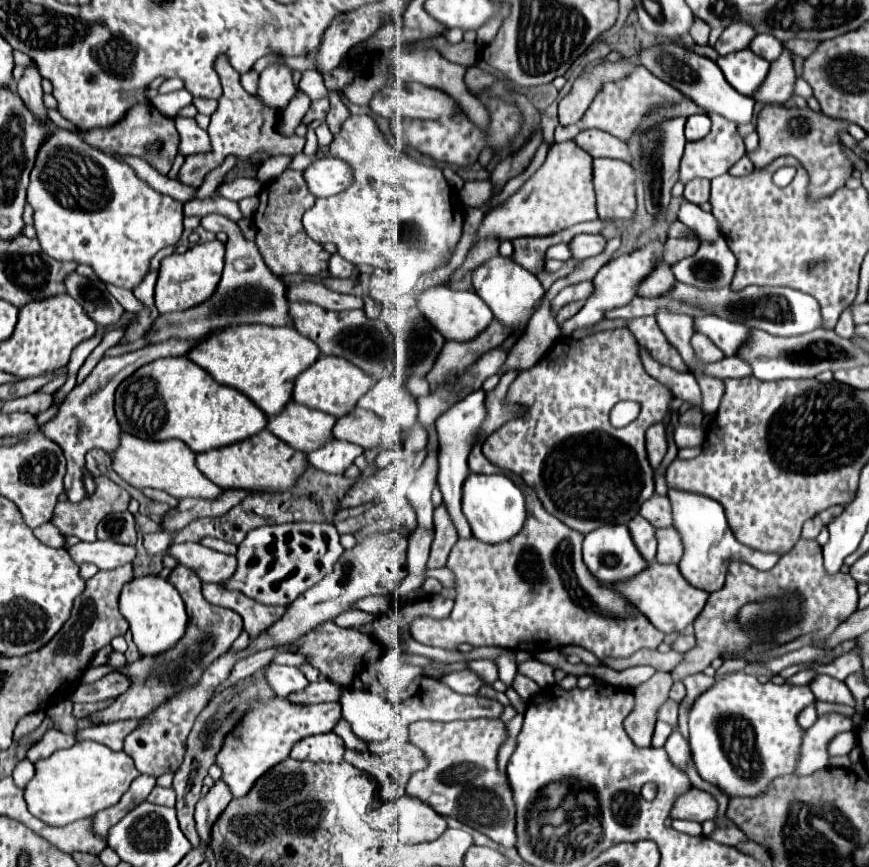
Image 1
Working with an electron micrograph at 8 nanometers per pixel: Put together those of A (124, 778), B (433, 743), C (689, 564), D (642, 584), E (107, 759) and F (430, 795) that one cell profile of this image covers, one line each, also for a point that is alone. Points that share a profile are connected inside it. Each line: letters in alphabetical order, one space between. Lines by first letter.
A E
B F
C
D

